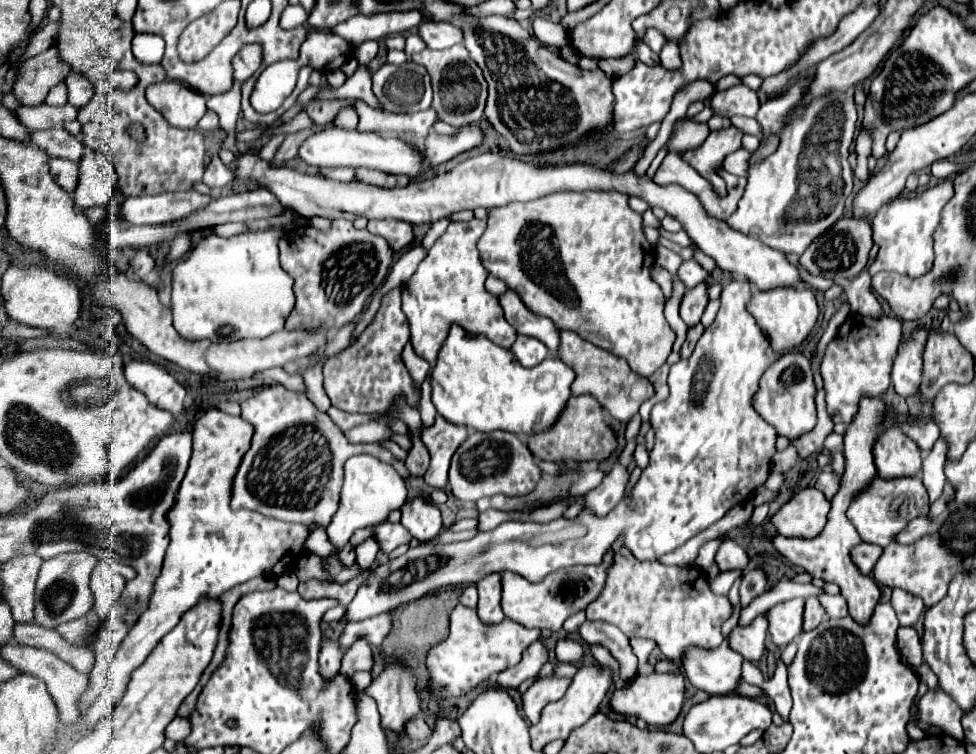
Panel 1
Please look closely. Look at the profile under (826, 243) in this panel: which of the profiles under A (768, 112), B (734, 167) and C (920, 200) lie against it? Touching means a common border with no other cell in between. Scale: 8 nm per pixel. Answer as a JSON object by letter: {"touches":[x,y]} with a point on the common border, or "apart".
{"A":{"touches":[820,235]},"B":"apart","C":{"touches":[871,230]}}

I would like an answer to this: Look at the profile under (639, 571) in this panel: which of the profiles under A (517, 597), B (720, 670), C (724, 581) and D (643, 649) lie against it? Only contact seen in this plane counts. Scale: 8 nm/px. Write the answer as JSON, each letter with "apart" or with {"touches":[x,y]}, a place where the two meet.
{"A":{"touches":[604,584]},"B":{"touches":[721,633]},"C":{"touches":[715,593]},"D":{"touches":[646,637]}}

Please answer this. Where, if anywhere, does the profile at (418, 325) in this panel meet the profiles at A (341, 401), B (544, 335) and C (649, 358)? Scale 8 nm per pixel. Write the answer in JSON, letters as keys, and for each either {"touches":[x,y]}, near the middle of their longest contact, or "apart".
{"A":{"touches":[405,315]},"B":{"touches":[504,316]},"C":{"touches":[479,251]}}

